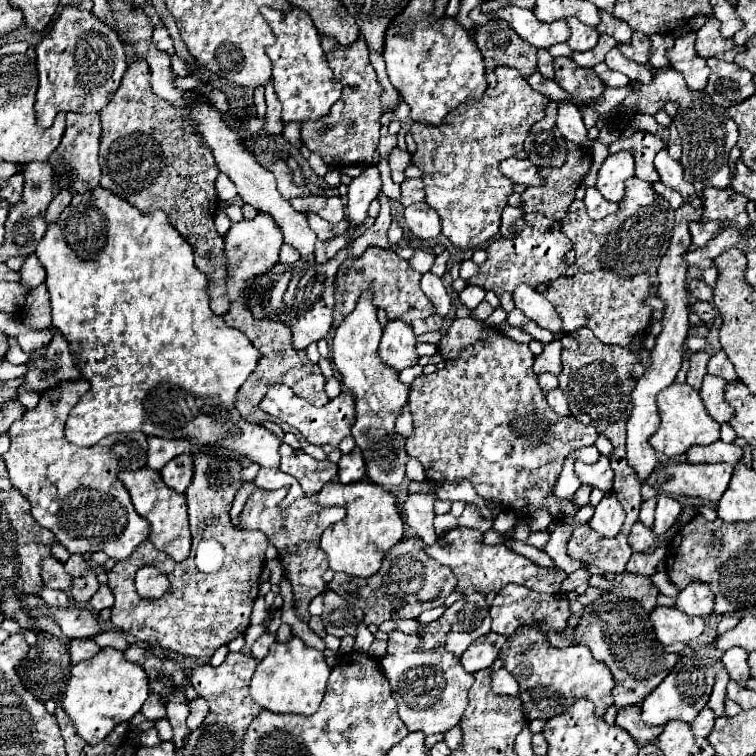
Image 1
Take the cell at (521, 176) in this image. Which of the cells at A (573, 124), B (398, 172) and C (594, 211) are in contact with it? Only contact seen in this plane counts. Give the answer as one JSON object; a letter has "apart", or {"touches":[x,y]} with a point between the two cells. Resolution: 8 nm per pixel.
{"A":"apart","B":"apart","C":"apart"}

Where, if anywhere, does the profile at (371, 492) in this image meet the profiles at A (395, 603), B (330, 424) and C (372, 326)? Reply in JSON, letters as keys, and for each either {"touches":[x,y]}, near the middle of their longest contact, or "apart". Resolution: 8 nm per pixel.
{"A":{"touches":[380,565]},"B":"apart","C":{"touches":[380,485]}}

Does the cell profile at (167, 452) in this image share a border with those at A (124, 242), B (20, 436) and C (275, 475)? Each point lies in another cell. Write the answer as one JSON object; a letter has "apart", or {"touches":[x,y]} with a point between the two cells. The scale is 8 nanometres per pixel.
{"A":{"touches":[174,439]},"B":{"touches":[147,450]},"C":"apart"}

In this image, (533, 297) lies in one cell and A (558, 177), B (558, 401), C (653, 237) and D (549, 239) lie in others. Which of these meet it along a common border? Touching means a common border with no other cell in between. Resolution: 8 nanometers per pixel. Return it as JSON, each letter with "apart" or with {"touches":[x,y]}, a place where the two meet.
{"A":"apart","B":"apart","C":{"touches":[552,304]},"D":{"touches":[524,284]}}

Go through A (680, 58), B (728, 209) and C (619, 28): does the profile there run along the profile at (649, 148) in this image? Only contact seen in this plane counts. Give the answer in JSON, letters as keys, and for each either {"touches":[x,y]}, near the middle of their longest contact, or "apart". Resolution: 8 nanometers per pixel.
{"A":"apart","B":"apart","C":"apart"}

